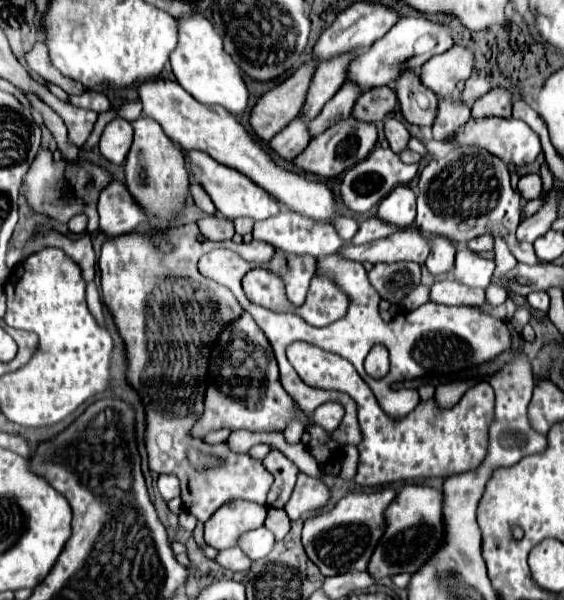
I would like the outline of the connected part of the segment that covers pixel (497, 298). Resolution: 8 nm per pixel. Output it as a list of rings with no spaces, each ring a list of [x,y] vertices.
[[[489,285],[487,287],[487,301],[491,305],[501,305],[505,299],[507,299],[507,291],[505,289],[501,289],[497,285]]]

